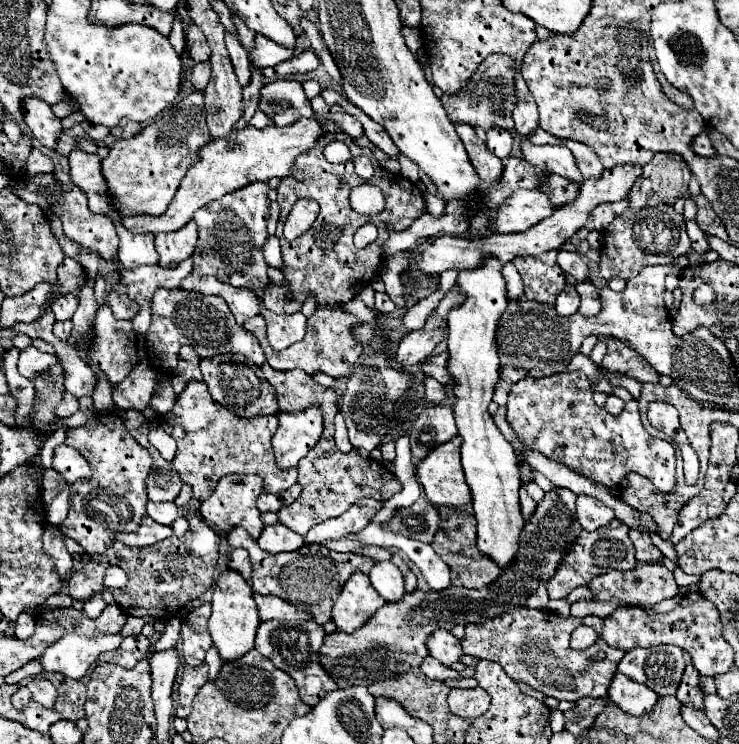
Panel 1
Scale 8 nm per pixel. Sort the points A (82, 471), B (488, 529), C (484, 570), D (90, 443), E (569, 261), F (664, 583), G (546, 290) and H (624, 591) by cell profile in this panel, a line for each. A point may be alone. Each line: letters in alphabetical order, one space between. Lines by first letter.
A
B
C
D
E
F H
G

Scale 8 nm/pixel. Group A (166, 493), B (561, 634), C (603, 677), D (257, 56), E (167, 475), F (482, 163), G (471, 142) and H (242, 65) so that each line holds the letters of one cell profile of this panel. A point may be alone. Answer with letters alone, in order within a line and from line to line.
A E
B C
D
F G
H

